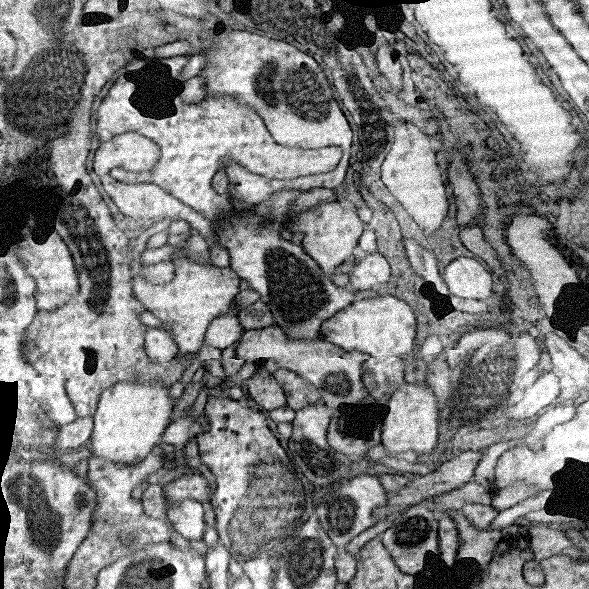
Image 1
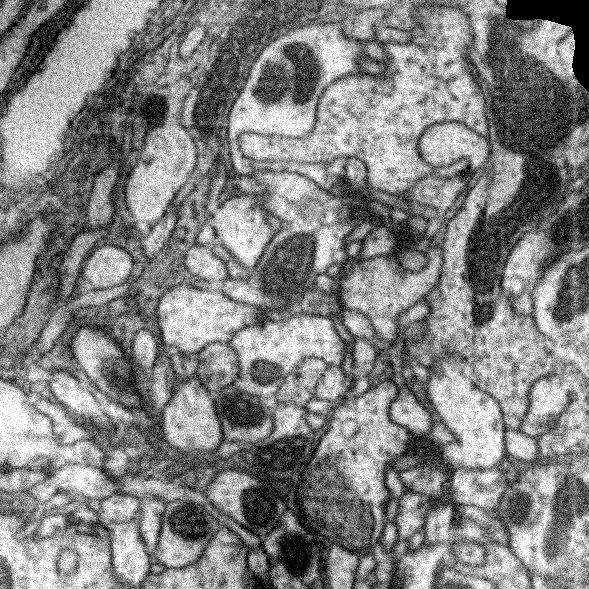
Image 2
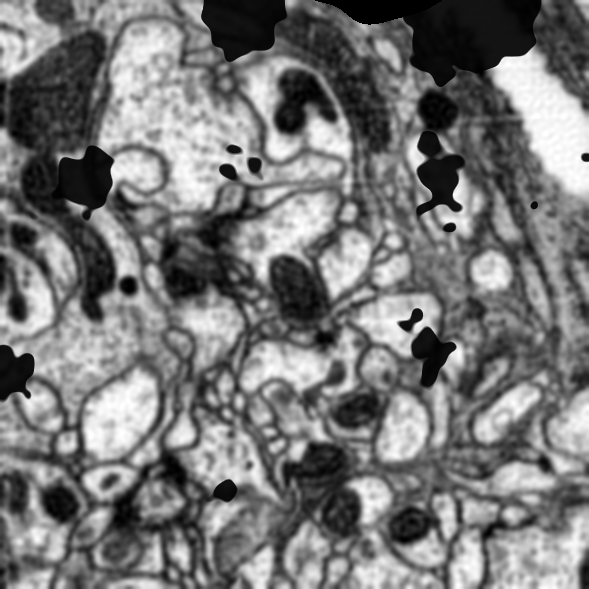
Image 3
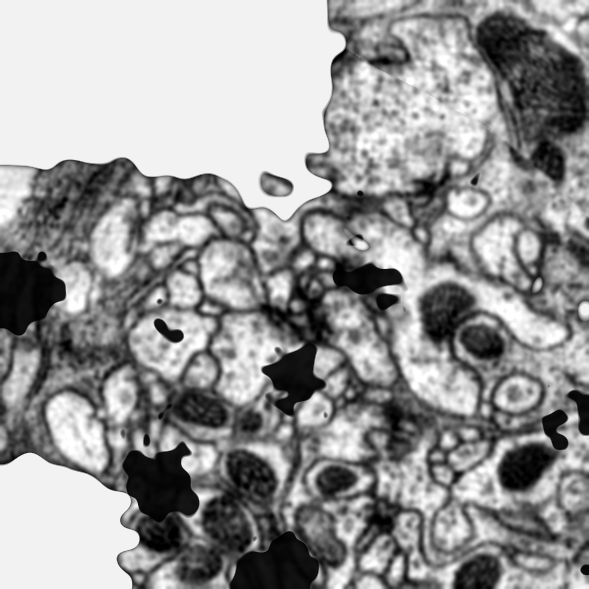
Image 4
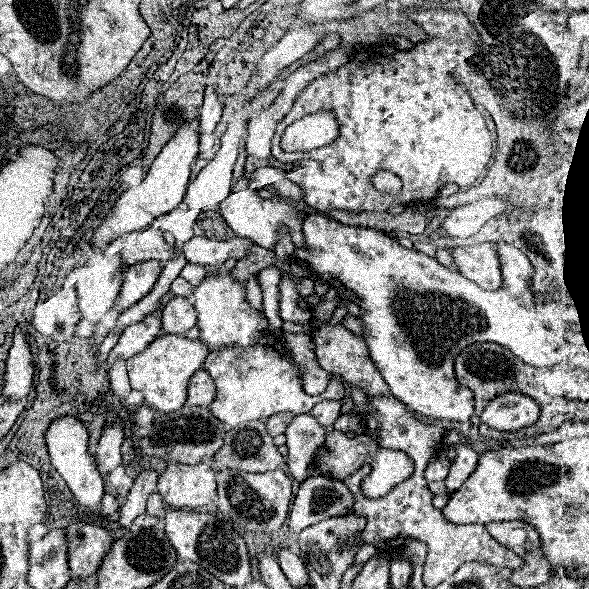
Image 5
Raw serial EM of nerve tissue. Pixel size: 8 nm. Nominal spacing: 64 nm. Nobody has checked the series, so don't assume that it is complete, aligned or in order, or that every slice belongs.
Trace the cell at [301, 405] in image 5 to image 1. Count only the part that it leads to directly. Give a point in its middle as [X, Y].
[333, 366]

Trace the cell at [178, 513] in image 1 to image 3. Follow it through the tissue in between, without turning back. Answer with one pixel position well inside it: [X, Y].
[180, 552]

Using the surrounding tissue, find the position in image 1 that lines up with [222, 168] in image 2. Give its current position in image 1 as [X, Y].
[356, 181]

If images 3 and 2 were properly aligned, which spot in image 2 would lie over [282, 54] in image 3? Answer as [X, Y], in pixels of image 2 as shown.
[303, 30]

